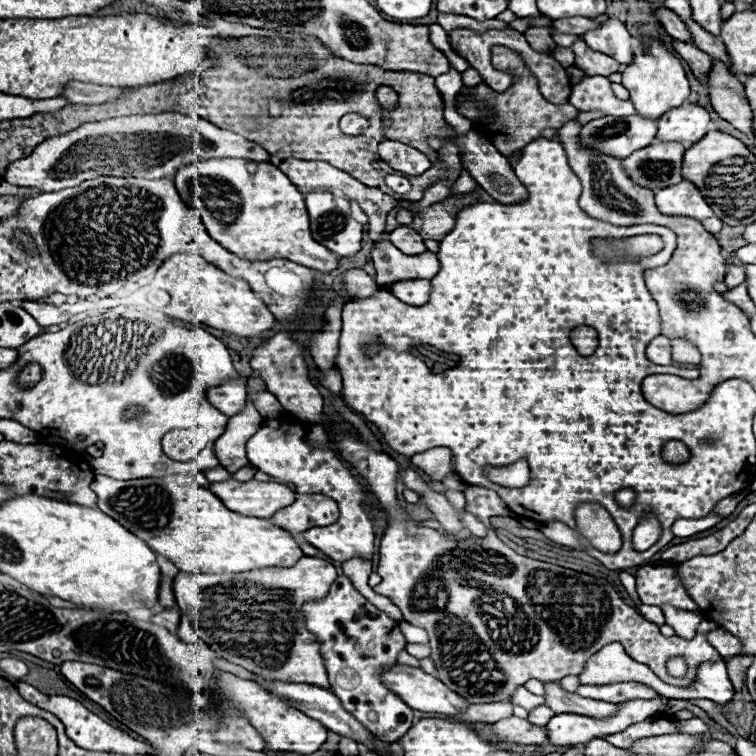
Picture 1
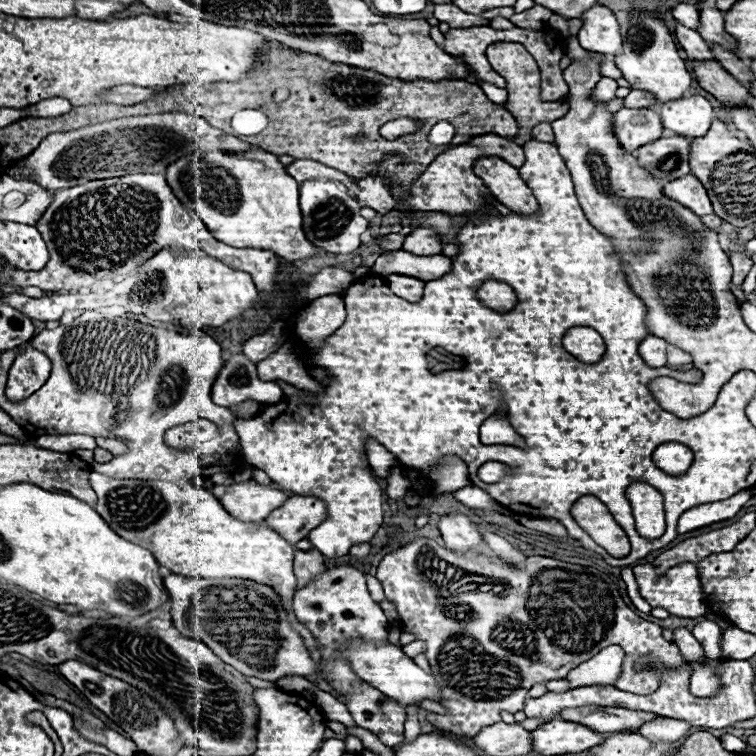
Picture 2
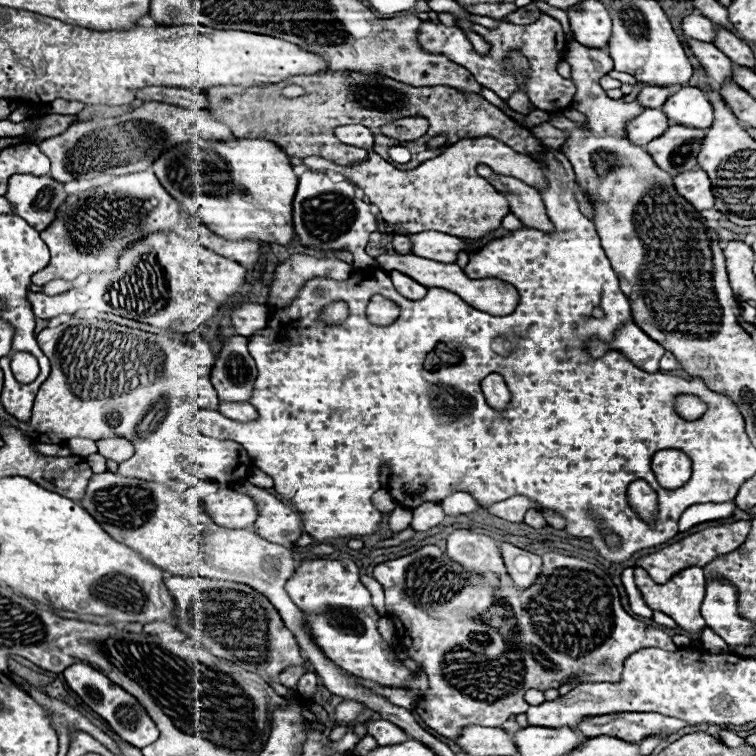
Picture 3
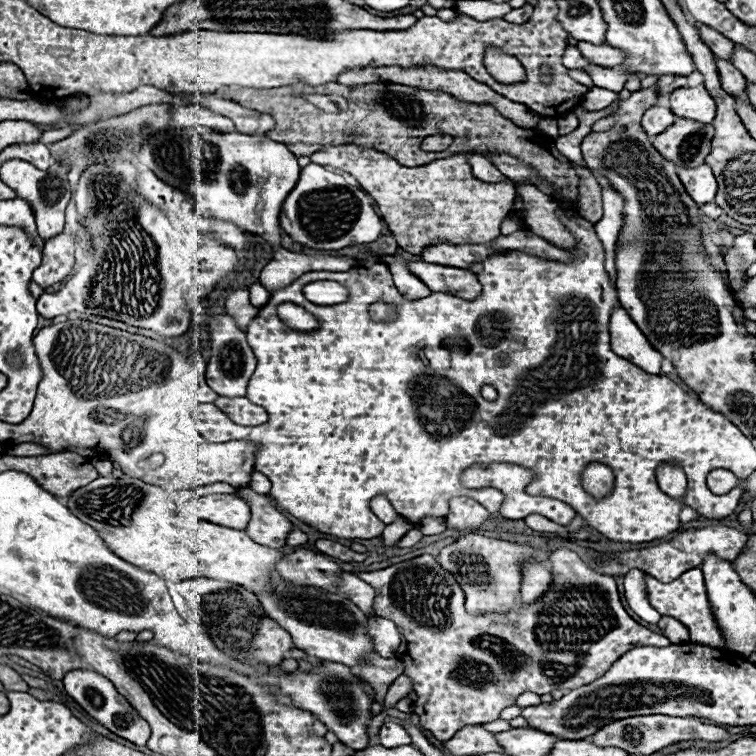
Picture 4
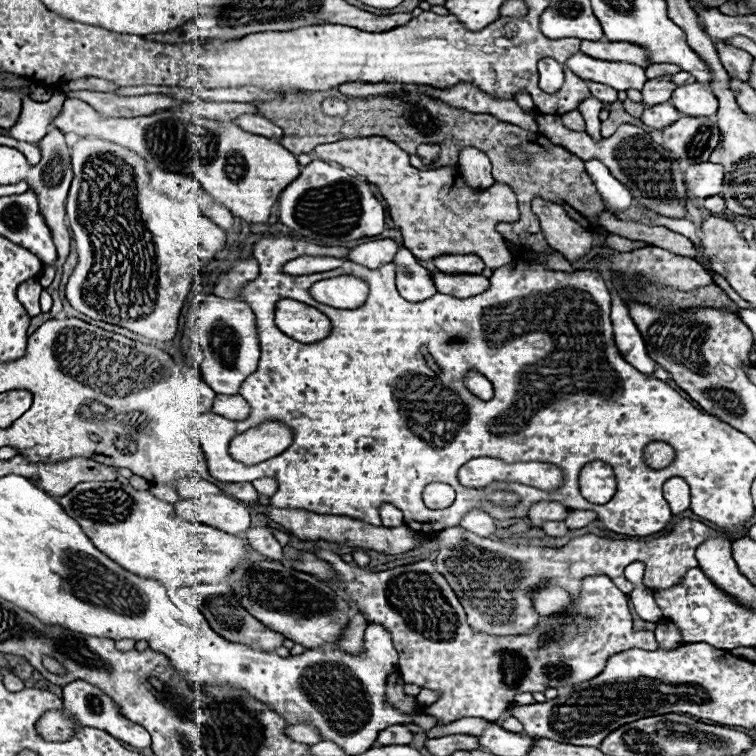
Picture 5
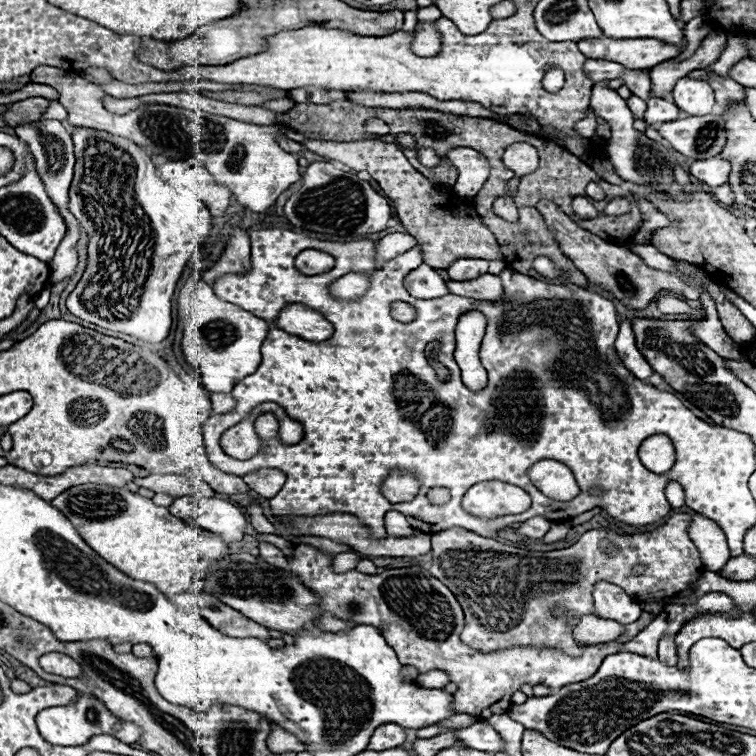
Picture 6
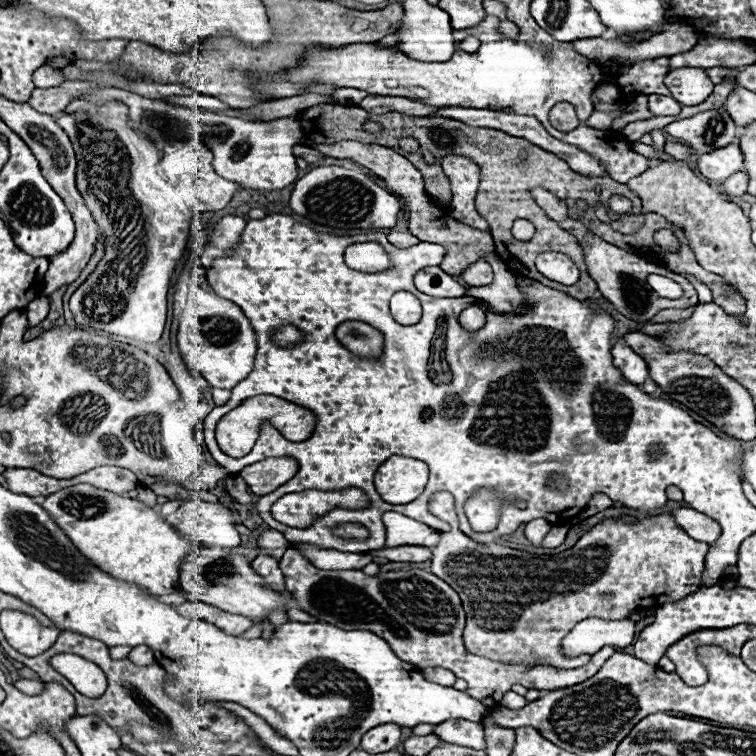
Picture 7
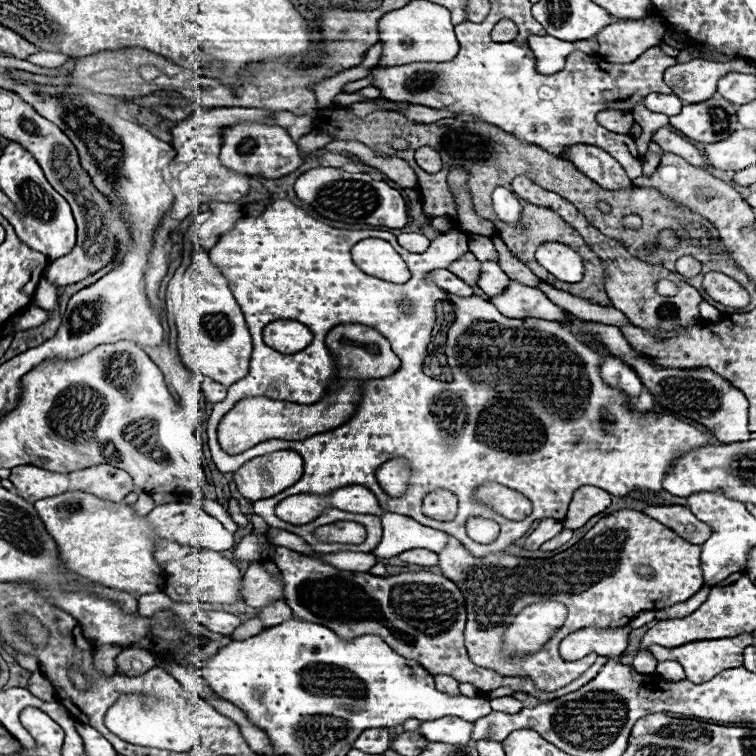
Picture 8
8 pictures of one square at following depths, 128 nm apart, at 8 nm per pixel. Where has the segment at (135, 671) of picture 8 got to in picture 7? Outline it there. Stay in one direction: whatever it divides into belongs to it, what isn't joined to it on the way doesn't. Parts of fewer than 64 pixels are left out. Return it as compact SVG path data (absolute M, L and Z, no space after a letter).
M136 646L130 650L128 654L128 660L132 660L136 666L148 666L148 664L154 664L154 654L148 646Z

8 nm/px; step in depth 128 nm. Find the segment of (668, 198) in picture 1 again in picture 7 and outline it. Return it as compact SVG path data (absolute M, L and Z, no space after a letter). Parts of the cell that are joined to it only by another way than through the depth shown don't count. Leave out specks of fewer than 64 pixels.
M734 140L732 144L718 148L714 152L702 154L698 160L698 170L708 180L726 180L734 172L740 172L744 168L744 154L740 150L740 140Z

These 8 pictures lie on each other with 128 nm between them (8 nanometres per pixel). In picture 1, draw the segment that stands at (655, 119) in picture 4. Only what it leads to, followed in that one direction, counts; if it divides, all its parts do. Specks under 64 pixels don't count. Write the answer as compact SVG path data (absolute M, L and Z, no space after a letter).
M640 114L604 116L582 126L584 146L616 158L628 158L632 152L650 146L656 140L656 120Z

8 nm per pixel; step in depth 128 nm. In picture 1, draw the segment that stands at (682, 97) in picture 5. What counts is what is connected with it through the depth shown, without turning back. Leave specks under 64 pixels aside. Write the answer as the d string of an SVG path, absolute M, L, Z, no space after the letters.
M682 104L658 118L656 140L694 144L696 140L706 136L708 124L710 124L710 114L704 106Z

